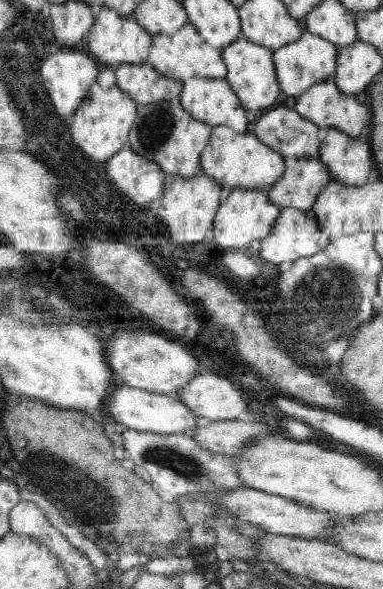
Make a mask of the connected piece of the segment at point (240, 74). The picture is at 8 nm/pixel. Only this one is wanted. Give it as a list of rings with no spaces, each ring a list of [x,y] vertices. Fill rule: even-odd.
[[[243,34],[222,50],[226,62],[228,82],[247,111],[258,110],[272,105],[280,95],[280,82],[276,76],[274,50],[268,46],[249,41]]]

